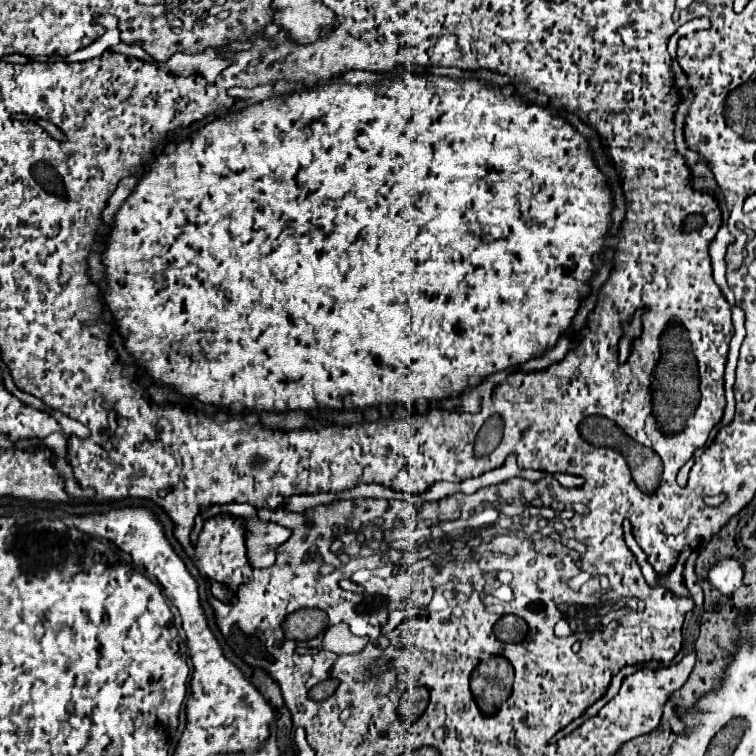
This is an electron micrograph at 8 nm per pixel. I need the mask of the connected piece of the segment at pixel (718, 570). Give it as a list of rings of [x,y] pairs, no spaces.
[[[724,558],[714,568],[710,568],[708,582],[714,588],[718,588],[722,594],[732,594],[742,584],[742,576],[744,570],[740,568],[740,564],[732,558]]]

